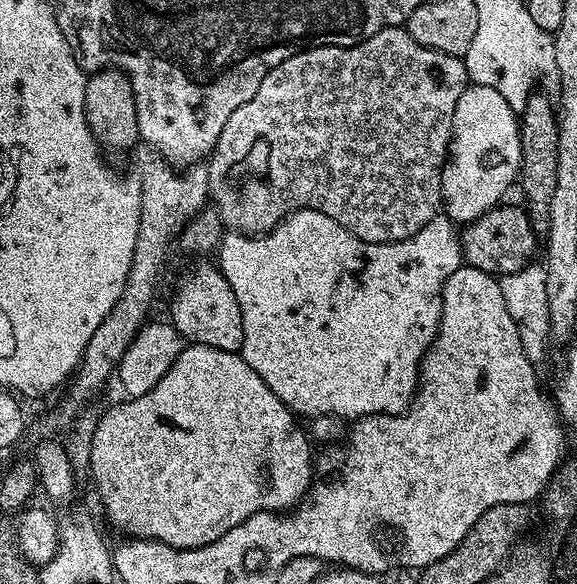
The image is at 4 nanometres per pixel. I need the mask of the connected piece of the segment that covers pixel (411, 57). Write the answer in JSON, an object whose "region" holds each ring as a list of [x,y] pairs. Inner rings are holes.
{"region":[[[405,27],[380,29],[380,33],[351,47],[309,47],[306,51],[296,53],[292,57],[288,57],[288,61],[280,61],[280,65],[276,65],[276,69],[272,69],[268,73],[268,77],[264,77],[264,81],[260,81],[260,89],[256,89],[256,93],[252,93],[252,97],[248,101],[244,101],[244,105],[240,105],[240,109],[236,109],[236,113],[232,113],[232,117],[228,117],[228,125],[224,125],[224,133],[220,133],[214,150],[208,156],[210,199],[213,206],[221,215],[223,224],[235,232],[243,235],[265,235],[266,232],[274,230],[278,226],[276,217],[270,217],[270,219],[254,217],[254,221],[260,221],[266,225],[250,223],[252,219],[250,219],[248,211],[240,209],[240,201],[238,201],[240,195],[236,193],[234,187],[238,187],[242,193],[242,189],[250,183],[266,183],[268,181],[268,195],[272,195],[272,191],[274,191],[272,175],[270,175],[272,159],[270,159],[270,149],[266,147],[266,143],[312,143],[312,145],[320,143],[320,145],[324,145],[324,153],[334,153],[334,155],[330,155],[330,169],[332,167],[336,169],[336,205],[322,205],[322,212],[335,219],[340,225],[344,225],[344,229],[348,229],[356,237],[369,243],[395,243],[401,239],[412,237],[420,229],[424,229],[428,225],[428,221],[435,219],[443,210],[442,168],[446,166],[450,149],[450,134],[456,113],[456,101],[460,101],[460,93],[464,93],[467,86],[466,64],[459,56],[425,47],[416,42],[407,33]]]}

